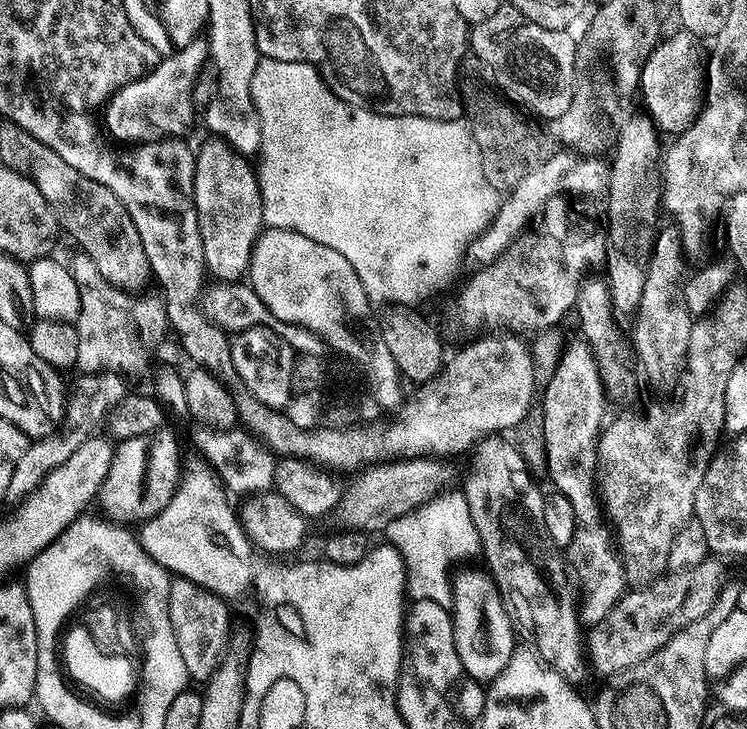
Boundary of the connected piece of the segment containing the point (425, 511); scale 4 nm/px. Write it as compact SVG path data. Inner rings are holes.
M442 494L435 500L390 522L387 543L401 555L406 573L406 592L412 600L429 600L446 609L452 607L452 577L448 572L452 559L464 560L480 552L480 539L470 518L466 498L462 494Z

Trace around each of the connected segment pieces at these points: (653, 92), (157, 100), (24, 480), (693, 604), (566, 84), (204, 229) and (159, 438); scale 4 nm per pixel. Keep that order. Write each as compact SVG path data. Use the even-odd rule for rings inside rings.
M661 39L640 74L638 96L644 99L647 115L655 121L661 133L679 134L695 122L704 102L706 56L700 53L699 43L691 39Z
M197 38L185 48L165 55L147 75L120 88L102 112L107 135L109 132L116 140L129 140L132 146L165 138L184 138L192 123L198 120L198 105L192 101L192 91L198 74L209 60L207 39Z
M89 372L77 375L76 385L71 385L66 396L64 406L64 419L62 427L55 434L49 434L39 442L29 443L26 454L18 458L18 466L14 466L14 478L10 478L7 499L12 502L19 502L30 495L32 491L42 482L42 478L54 466L60 466L78 450L82 442L86 442L97 431L96 428L107 421L108 415L129 395L125 377L115 372ZM60 432L60 433L59 433ZM57 435L57 436L56 436Z
M709 558L690 570L668 572L647 586L625 591L610 614L587 629L586 652L591 667L593 664L598 671L608 676L606 678L627 672L635 664L653 656L675 632L682 631L690 626L690 622L702 618L702 614L712 608L712 603L726 583L724 568L718 561Z
M501 6L494 14L490 14L490 18L486 18L486 22L471 29L470 48L479 60L494 69L496 88L507 99L527 110L533 117L541 116L536 117L541 121L555 122L562 118L562 114L566 114L566 110L570 110L570 102L574 102L574 94L578 87L576 44L572 41L572 34L568 30L546 30L542 26L531 24L518 10Z
M208 138L195 153L196 173L194 174L194 202L198 214L198 226L202 234L204 262L209 273L216 275L220 282L236 282L249 271L252 252L256 240L259 239L266 224L266 208L264 212L264 196L260 193L260 182L256 172L251 168L249 157L235 152L225 140Z
M161 430L153 436L121 440L115 445L110 470L100 486L98 505L105 517L112 522L136 520L143 522L157 516L166 502L175 494L180 484L180 444L169 430Z

